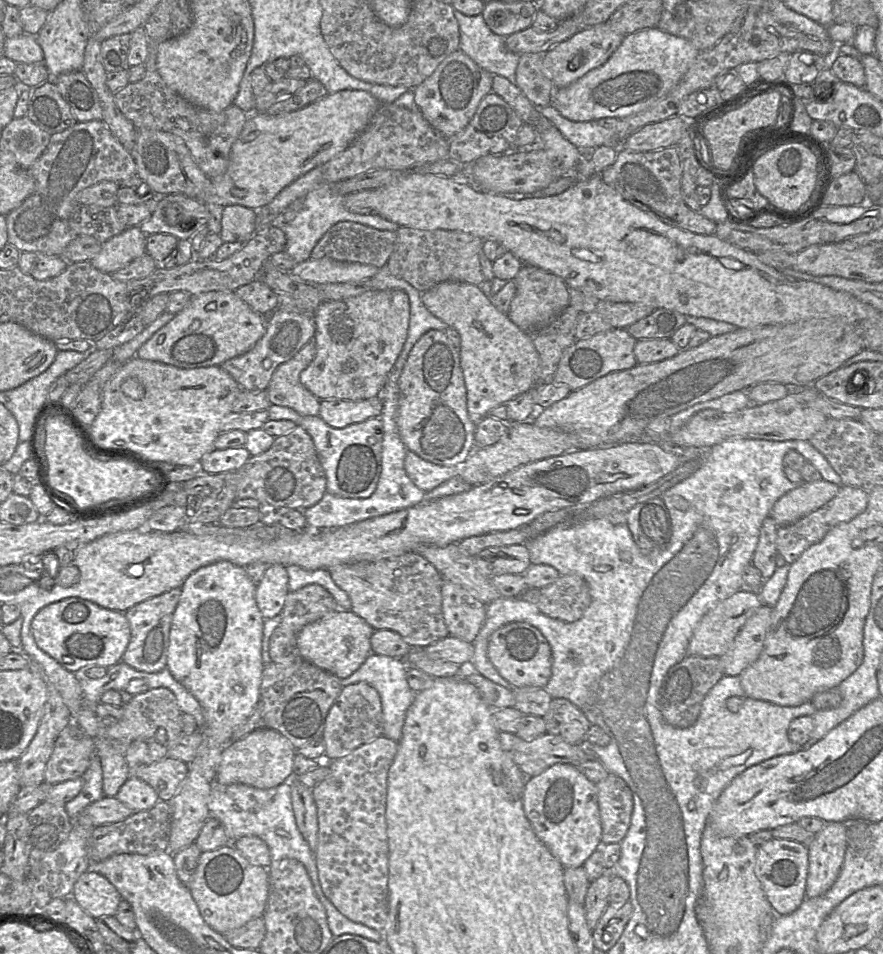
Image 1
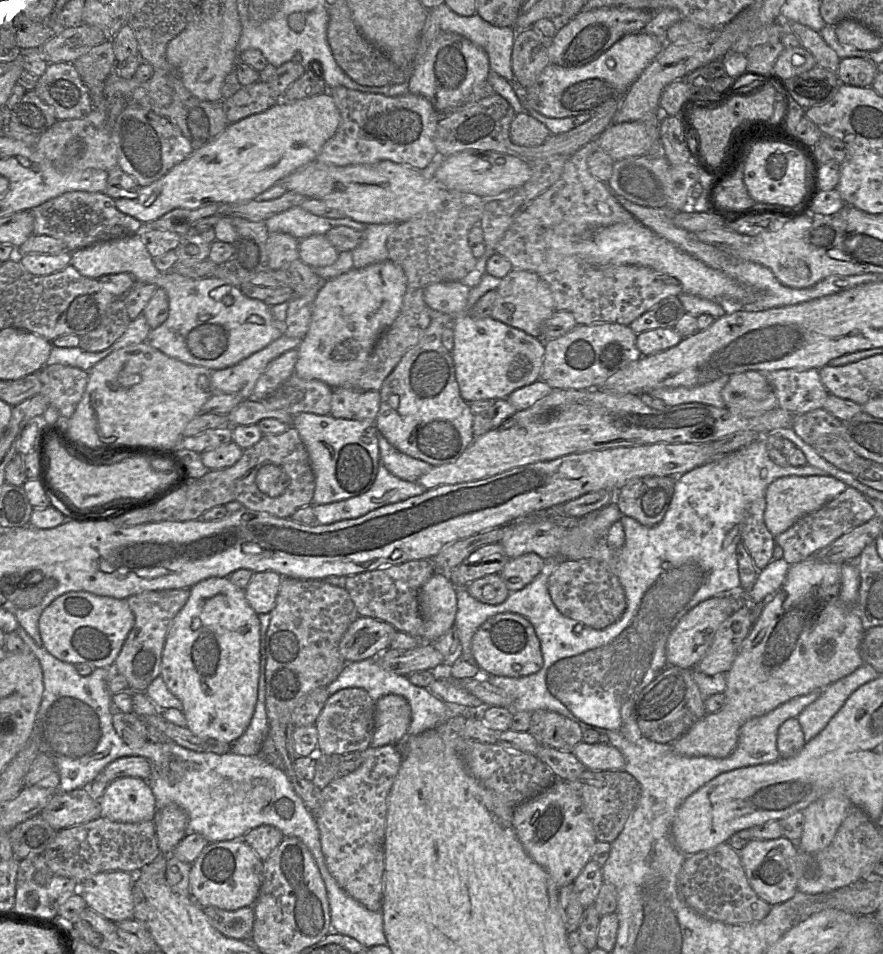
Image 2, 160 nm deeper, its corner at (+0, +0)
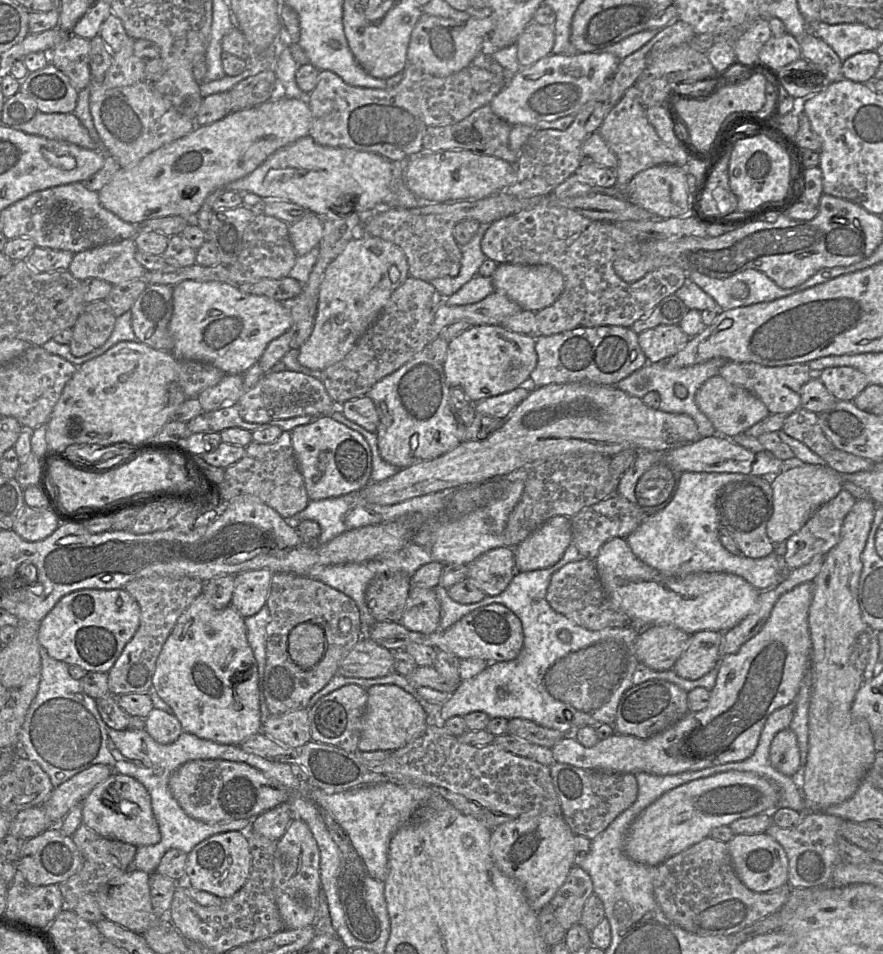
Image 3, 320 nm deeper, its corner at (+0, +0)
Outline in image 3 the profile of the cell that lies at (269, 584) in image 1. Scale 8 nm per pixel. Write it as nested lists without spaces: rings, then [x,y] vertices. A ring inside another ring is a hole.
[[[266,568],[236,574],[230,605],[244,618],[258,613],[267,603],[272,574]]]

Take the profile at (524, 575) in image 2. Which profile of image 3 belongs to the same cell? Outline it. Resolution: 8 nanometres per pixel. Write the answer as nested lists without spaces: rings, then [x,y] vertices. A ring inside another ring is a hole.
[[[513,548],[490,550],[468,564],[468,578],[487,596],[501,594],[519,573]]]

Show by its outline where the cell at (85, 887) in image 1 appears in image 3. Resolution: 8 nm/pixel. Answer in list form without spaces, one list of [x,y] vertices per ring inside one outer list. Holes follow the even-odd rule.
[[[128,871],[97,888],[96,902],[105,919],[113,921],[130,931],[143,935],[159,919],[154,912],[150,898],[150,875],[144,871]]]

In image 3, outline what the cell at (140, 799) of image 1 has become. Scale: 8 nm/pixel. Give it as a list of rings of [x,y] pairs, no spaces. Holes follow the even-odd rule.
[[[113,773],[83,799],[82,823],[102,836],[136,847],[154,845],[161,839],[150,794],[139,781],[120,773]]]

